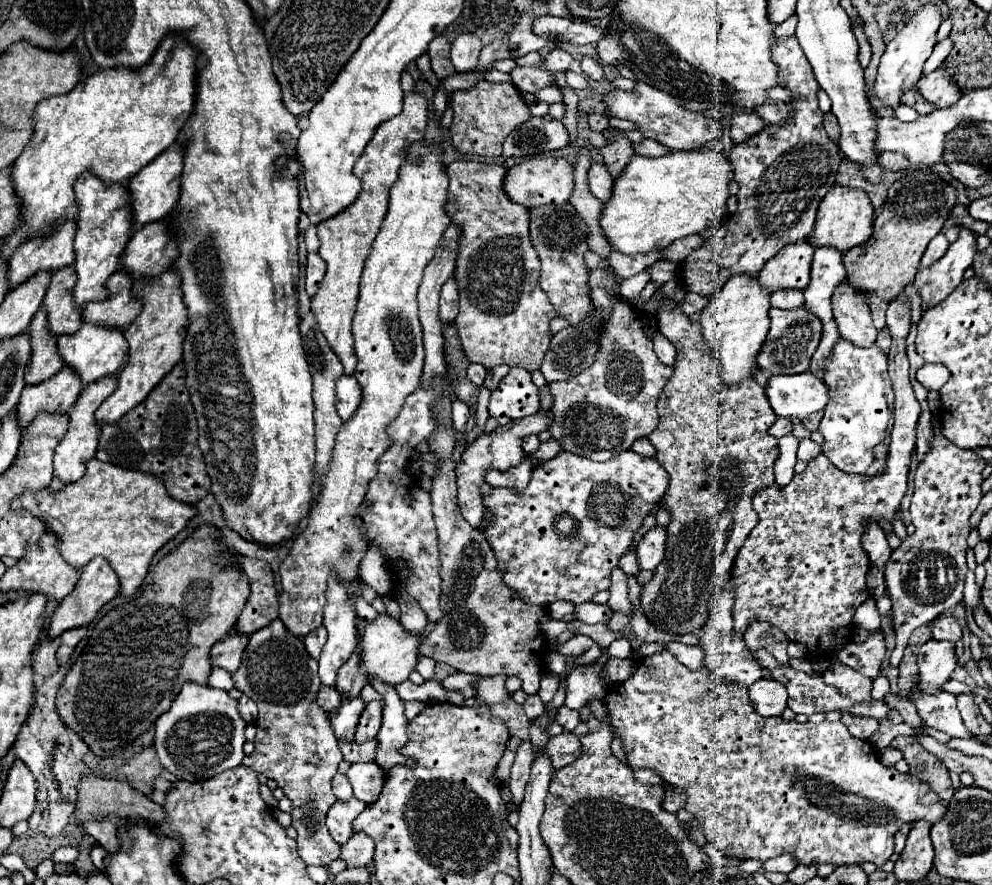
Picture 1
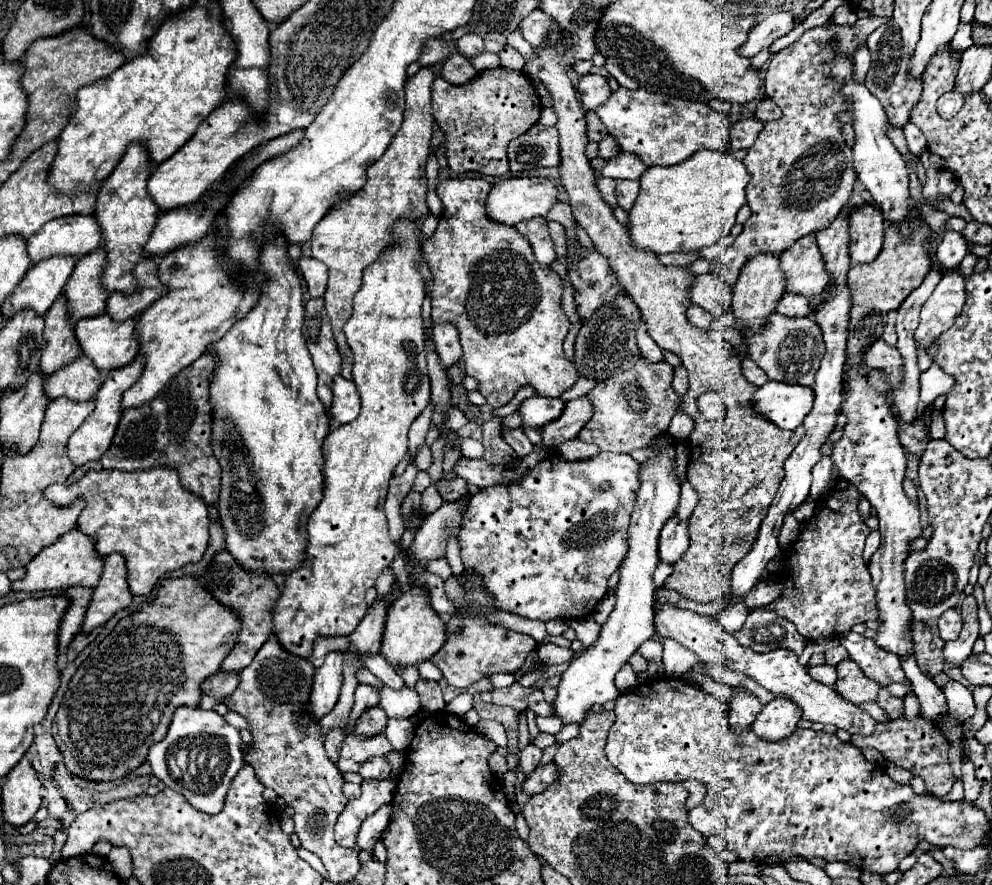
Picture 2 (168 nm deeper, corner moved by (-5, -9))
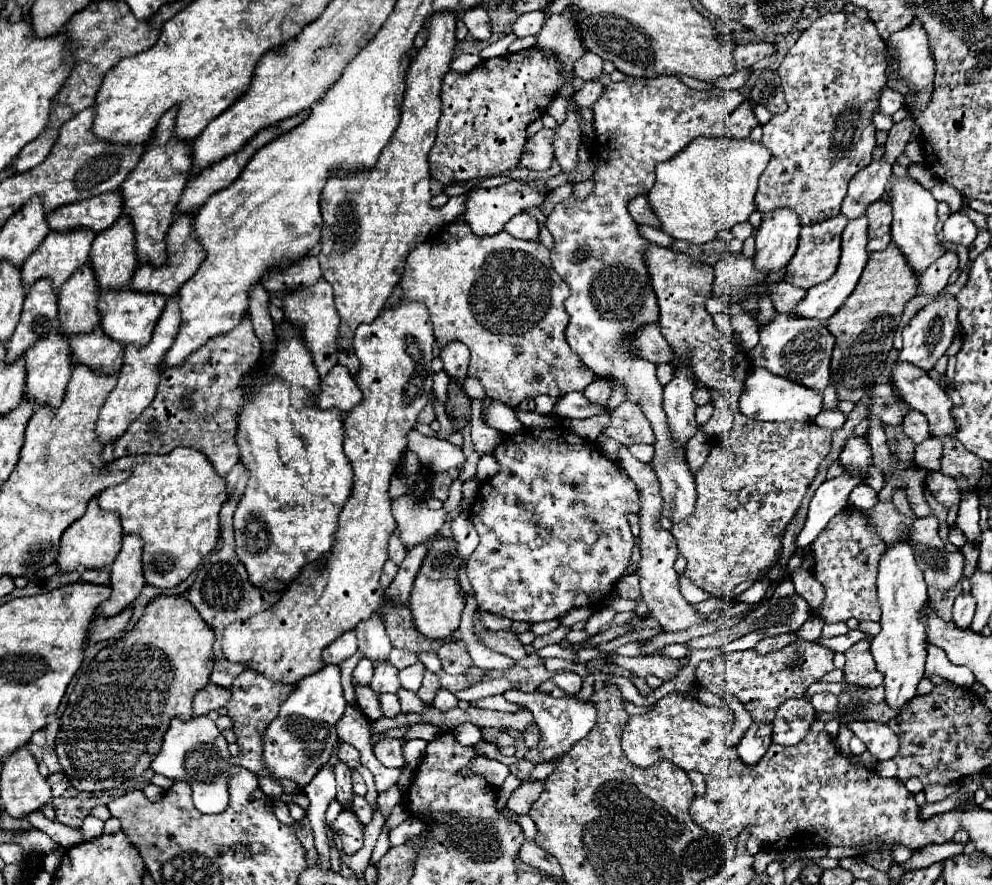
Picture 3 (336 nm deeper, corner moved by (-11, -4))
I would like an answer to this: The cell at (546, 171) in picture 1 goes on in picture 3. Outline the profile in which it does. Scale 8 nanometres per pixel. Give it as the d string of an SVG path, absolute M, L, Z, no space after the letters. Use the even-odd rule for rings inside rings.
M512 179L504 185L490 187L490 189L476 189L470 193L464 209L464 219L470 223L472 231L476 235L494 235L504 229L504 225L514 217L520 215L532 207L540 207L546 199L546 193L542 191L536 181L524 181L524 179Z

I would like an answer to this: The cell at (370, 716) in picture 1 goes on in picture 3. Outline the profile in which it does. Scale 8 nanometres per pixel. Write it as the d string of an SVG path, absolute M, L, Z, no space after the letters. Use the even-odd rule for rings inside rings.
M356 685L356 703L358 707L362 709L362 713L370 719L370 721L378 721L382 717L382 709L380 709L380 703L378 703L378 695L366 687L366 685Z

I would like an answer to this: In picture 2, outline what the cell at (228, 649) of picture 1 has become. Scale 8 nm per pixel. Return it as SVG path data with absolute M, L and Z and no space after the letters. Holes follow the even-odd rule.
M218 672L202 682L202 694L224 700L236 690L238 684L238 674L236 672Z

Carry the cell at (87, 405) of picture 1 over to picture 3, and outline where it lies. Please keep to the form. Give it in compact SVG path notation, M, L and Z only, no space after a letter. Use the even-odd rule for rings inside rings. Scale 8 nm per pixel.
M168 299L156 327L154 327L154 333L152 333L152 339L148 345L144 347L134 347L134 345L128 345L124 349L124 363L122 363L122 369L118 373L118 383L116 387L110 391L106 403L102 405L100 409L100 415L98 415L98 421L96 421L96 439L102 443L102 445L108 445L110 441L122 437L126 433L126 429L130 427L130 423L140 415L142 409L148 407L148 403L154 399L156 395L156 387L158 387L158 381L160 381L160 371L158 371L158 365L162 363L162 357L164 353L168 351L170 343L174 343L174 335L178 331L178 323L180 323L180 317L178 317L178 303L176 299Z

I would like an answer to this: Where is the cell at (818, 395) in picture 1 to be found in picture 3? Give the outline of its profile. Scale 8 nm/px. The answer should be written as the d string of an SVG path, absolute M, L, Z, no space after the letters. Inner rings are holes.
M756 367L744 383L740 411L750 419L760 421L812 421L822 411L822 397L818 391L810 391L808 387Z

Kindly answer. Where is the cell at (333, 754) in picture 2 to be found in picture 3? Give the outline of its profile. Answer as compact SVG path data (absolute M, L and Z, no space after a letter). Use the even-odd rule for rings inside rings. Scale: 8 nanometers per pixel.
M338 759L334 773L336 773L336 799L338 799L338 803L348 805L352 799L352 781L350 781L352 771L350 771L350 767L346 767L346 763L342 763Z

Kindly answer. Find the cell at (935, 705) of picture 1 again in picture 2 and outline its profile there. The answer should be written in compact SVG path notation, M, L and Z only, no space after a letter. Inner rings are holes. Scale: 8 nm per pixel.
M844 632L840 636L840 644L848 650L850 658L864 670L864 674L880 686L888 686L906 678L900 668L900 660L896 660L890 652L882 652L880 648L876 648L874 640L864 638L862 634Z

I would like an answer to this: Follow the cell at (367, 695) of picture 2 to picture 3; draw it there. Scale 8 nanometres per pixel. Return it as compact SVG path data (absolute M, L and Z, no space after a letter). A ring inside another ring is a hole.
M376 663L374 665L374 677L370 681L370 689L376 695L382 693L396 693L400 689L400 681L398 681L398 669L392 663Z

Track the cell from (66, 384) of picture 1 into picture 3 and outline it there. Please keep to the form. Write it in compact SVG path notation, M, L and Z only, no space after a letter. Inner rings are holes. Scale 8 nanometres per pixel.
M100 329L90 335L74 335L70 339L74 365L86 365L90 371L106 377L116 375L122 367L122 345L110 341Z

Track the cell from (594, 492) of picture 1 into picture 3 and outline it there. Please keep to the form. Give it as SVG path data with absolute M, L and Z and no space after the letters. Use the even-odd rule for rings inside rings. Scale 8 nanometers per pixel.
M554 427L554 429L544 429L544 431L530 429L530 431L524 431L518 435L504 437L504 441L496 447L494 457L500 463L500 471L498 471L498 475L494 475L492 479L488 479L480 487L478 499L472 505L472 513L470 513L472 523L480 535L480 543L478 543L476 551L472 553L466 569L468 569L468 579L470 579L470 585L476 593L476 601L478 601L480 611L490 611L490 613L496 613L500 617L508 617L512 621L538 623L538 621L548 621L548 619L560 619L562 615L566 615L574 607L602 609L604 601L612 595L614 585L618 583L618 579L622 577L626 567L630 565L630 555L634 549L634 535L630 531L630 523L626 519L626 513L640 515L640 503L638 503L638 491L634 491L634 483L630 483L630 477L626 475L626 471L622 471L622 465L618 461L604 457L592 445L594 443L590 443L578 435L572 435L566 429Z

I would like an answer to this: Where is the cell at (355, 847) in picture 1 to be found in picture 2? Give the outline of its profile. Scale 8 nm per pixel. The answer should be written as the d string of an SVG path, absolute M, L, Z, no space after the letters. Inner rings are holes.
M384 804L384 808L378 808L372 816L368 816L362 822L360 834L358 834L358 850L374 850L374 844L380 836L380 832L390 824L390 816L392 816L392 806Z

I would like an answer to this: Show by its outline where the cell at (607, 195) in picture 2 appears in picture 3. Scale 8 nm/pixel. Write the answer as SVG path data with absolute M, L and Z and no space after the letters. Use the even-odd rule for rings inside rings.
M626 77L620 83L610 83L604 95L592 105L594 109L594 129L598 139L598 169L594 173L596 187L584 199L576 201L568 197L558 203L554 211L546 217L546 227L554 237L552 249L552 267L556 273L570 285L570 297L564 301L566 311L570 315L570 323L566 327L566 341L570 349L578 353L588 369L594 371L596 377L604 379L620 379L626 383L628 399L634 399L642 405L648 421L652 423L656 443L654 443L654 471L662 485L662 517L668 517L672 523L688 519L696 507L696 485L694 477L686 467L686 455L682 449L676 449L670 443L670 433L666 425L666 415L662 411L662 385L656 379L656 365L644 359L630 355L630 351L620 347L620 339L632 335L642 325L658 321L658 303L652 291L648 271L644 267L644 249L646 239L638 235L636 221L630 217L626 205L632 197L640 193L648 193L656 181L654 167L658 161L668 161L678 155L690 141L696 137L726 137L726 119L730 113L744 101L740 91L724 91L714 95L710 91L694 91L686 87L678 77L656 77L656 79L638 79Z

